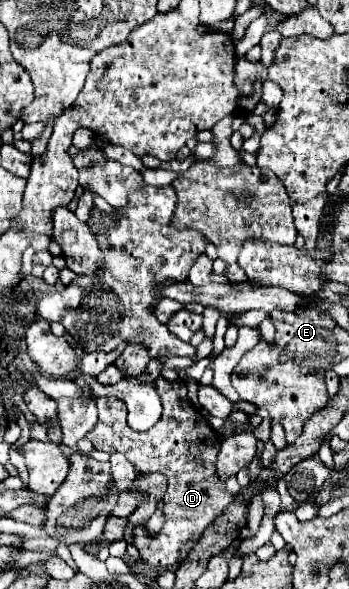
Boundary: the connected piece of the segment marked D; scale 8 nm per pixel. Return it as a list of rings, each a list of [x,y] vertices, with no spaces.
[[[164,377],[154,381],[154,387],[162,399],[162,417],[160,421],[144,433],[130,429],[127,423],[126,403],[118,397],[98,397],[100,419],[96,427],[86,435],[98,451],[122,453],[136,469],[138,475],[162,473],[168,477],[168,495],[164,497],[164,527],[158,535],[148,535],[144,525],[136,525],[132,539],[140,557],[154,567],[172,567],[178,561],[178,549],[184,541],[192,543],[192,537],[200,537],[206,527],[214,523],[216,517],[224,513],[224,507],[230,503],[224,481],[216,473],[216,457],[222,447],[222,437],[208,425],[202,415],[186,415],[190,411],[190,401],[186,385],[176,389]]]

